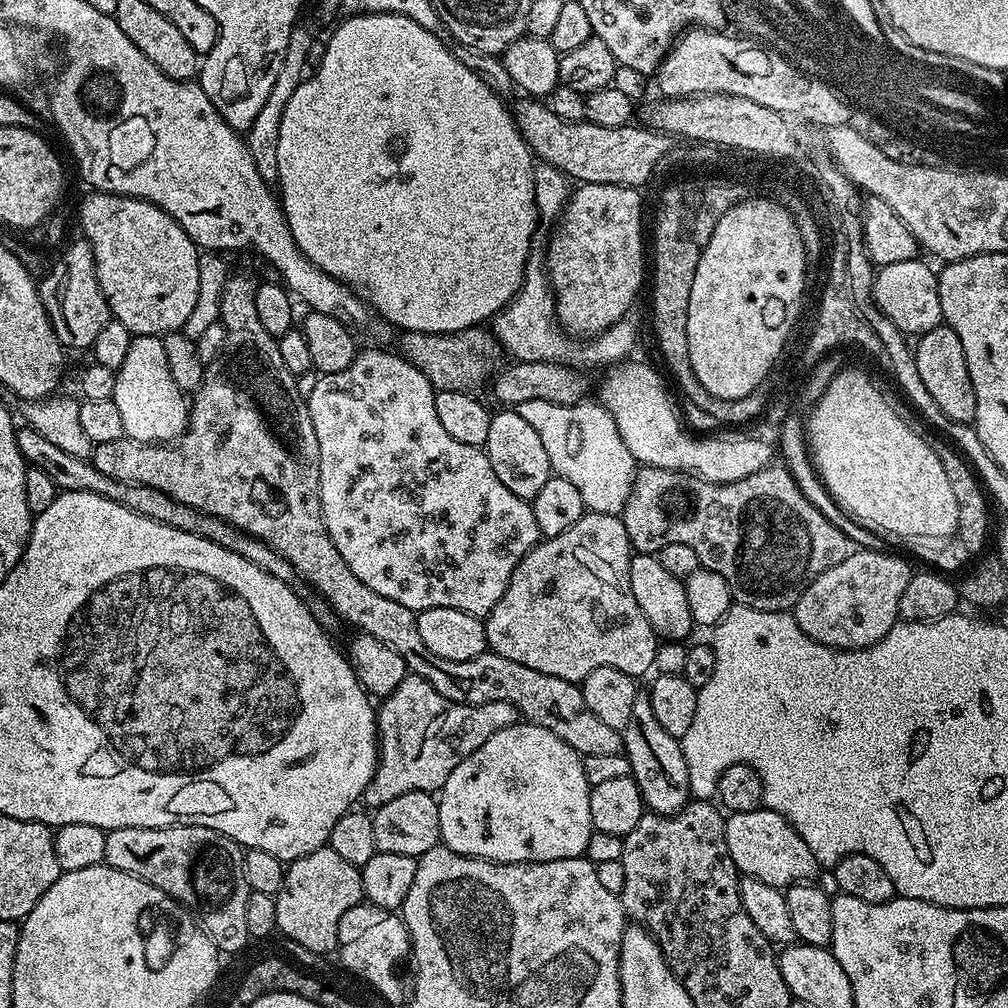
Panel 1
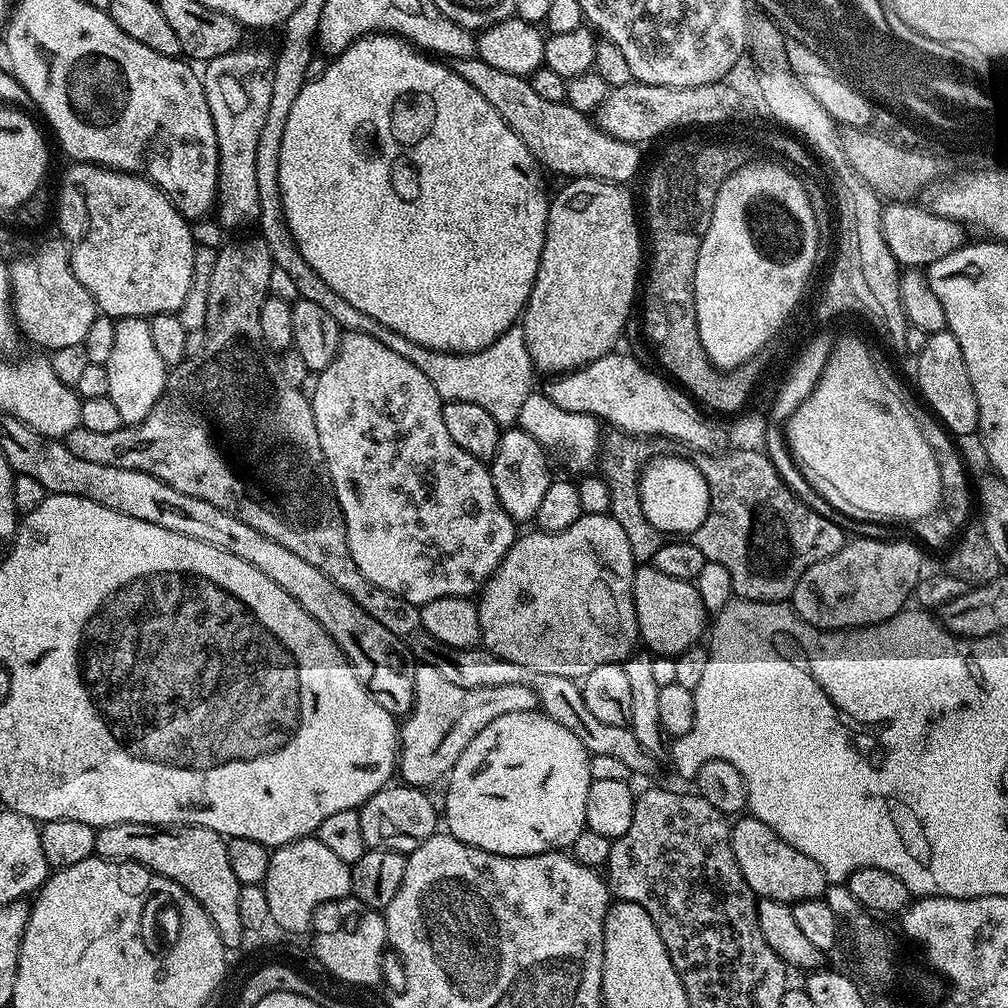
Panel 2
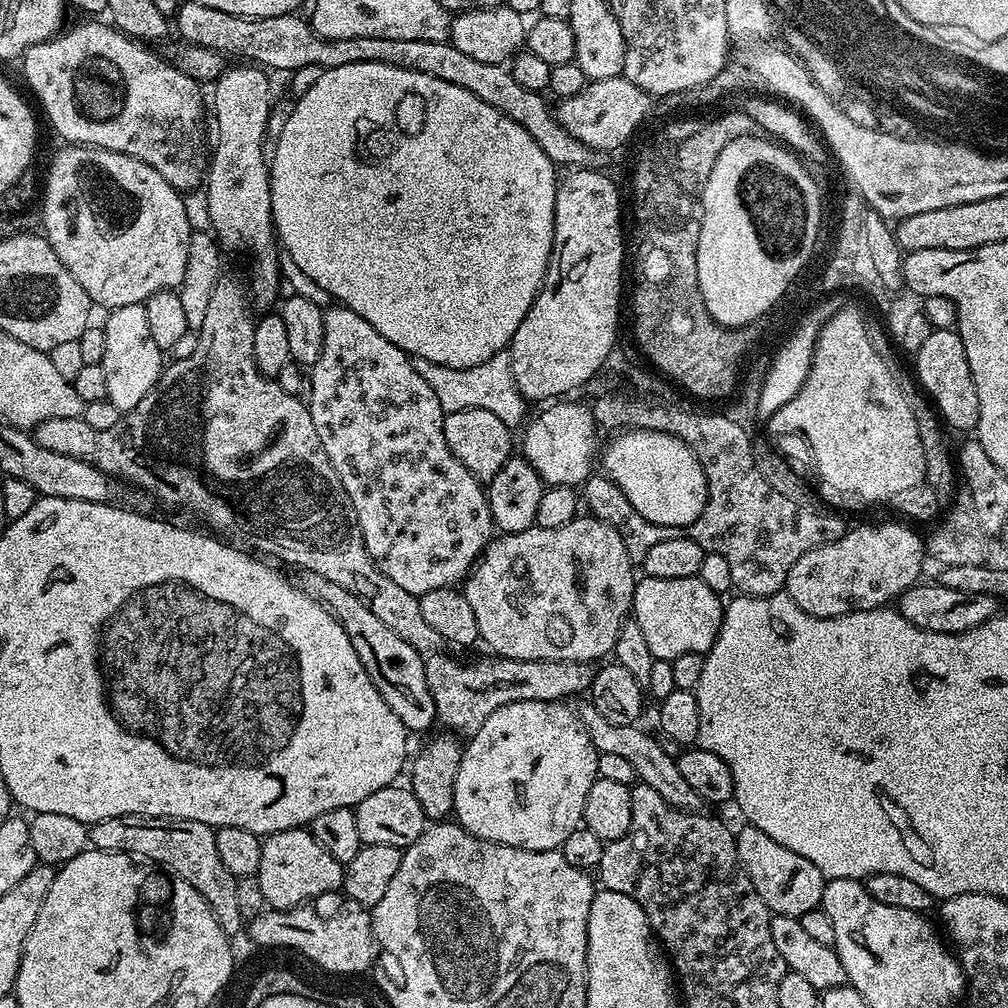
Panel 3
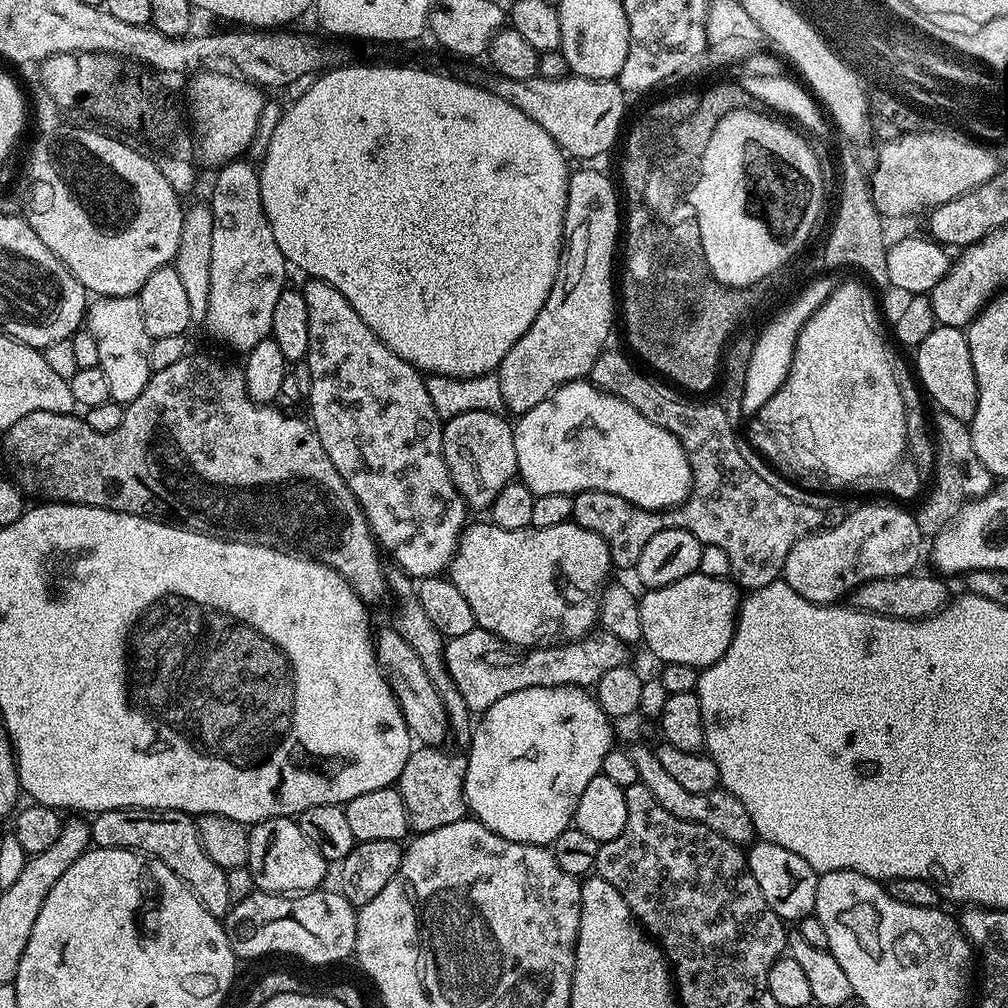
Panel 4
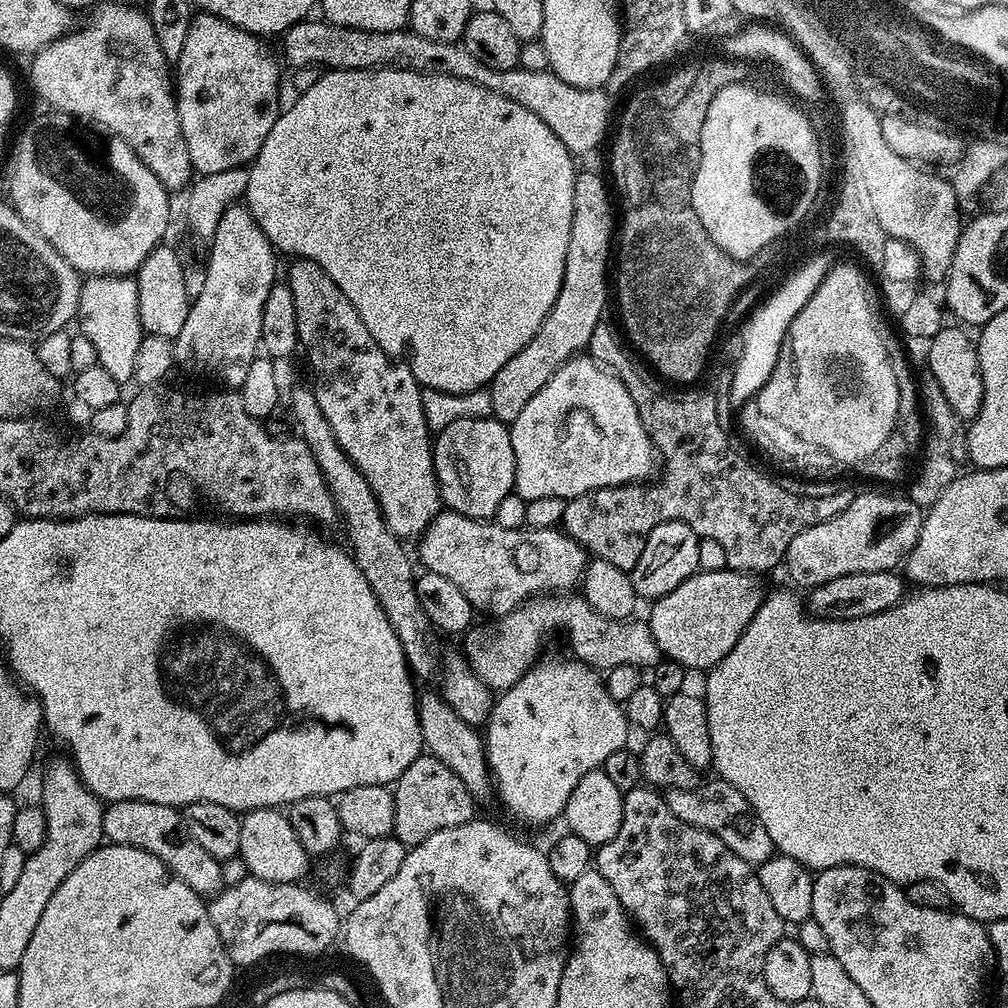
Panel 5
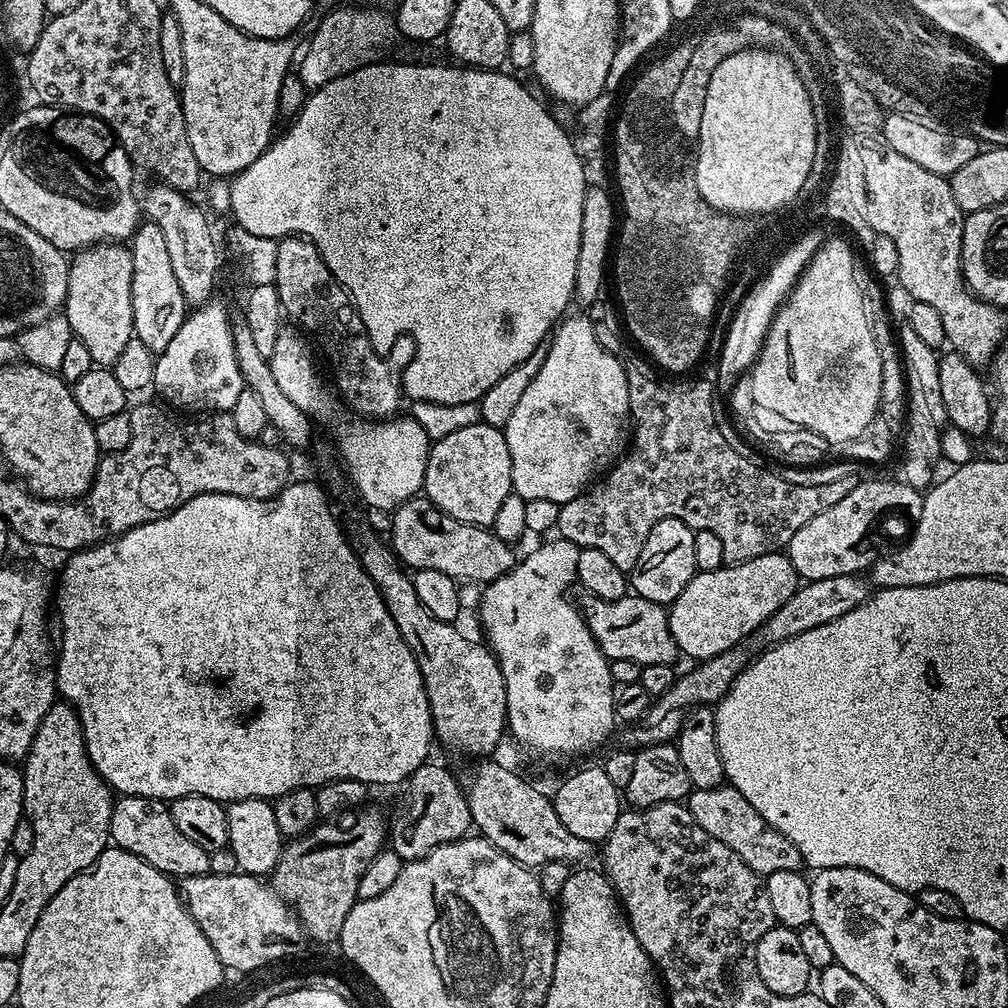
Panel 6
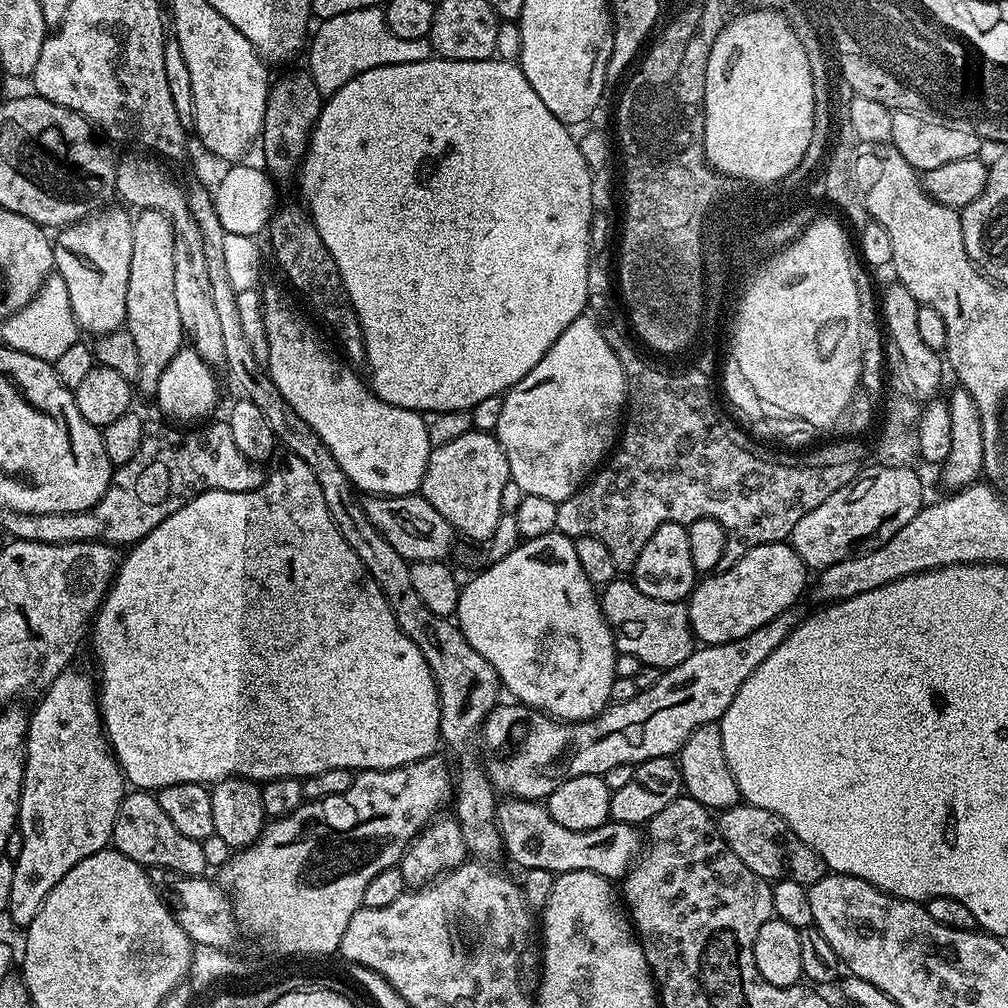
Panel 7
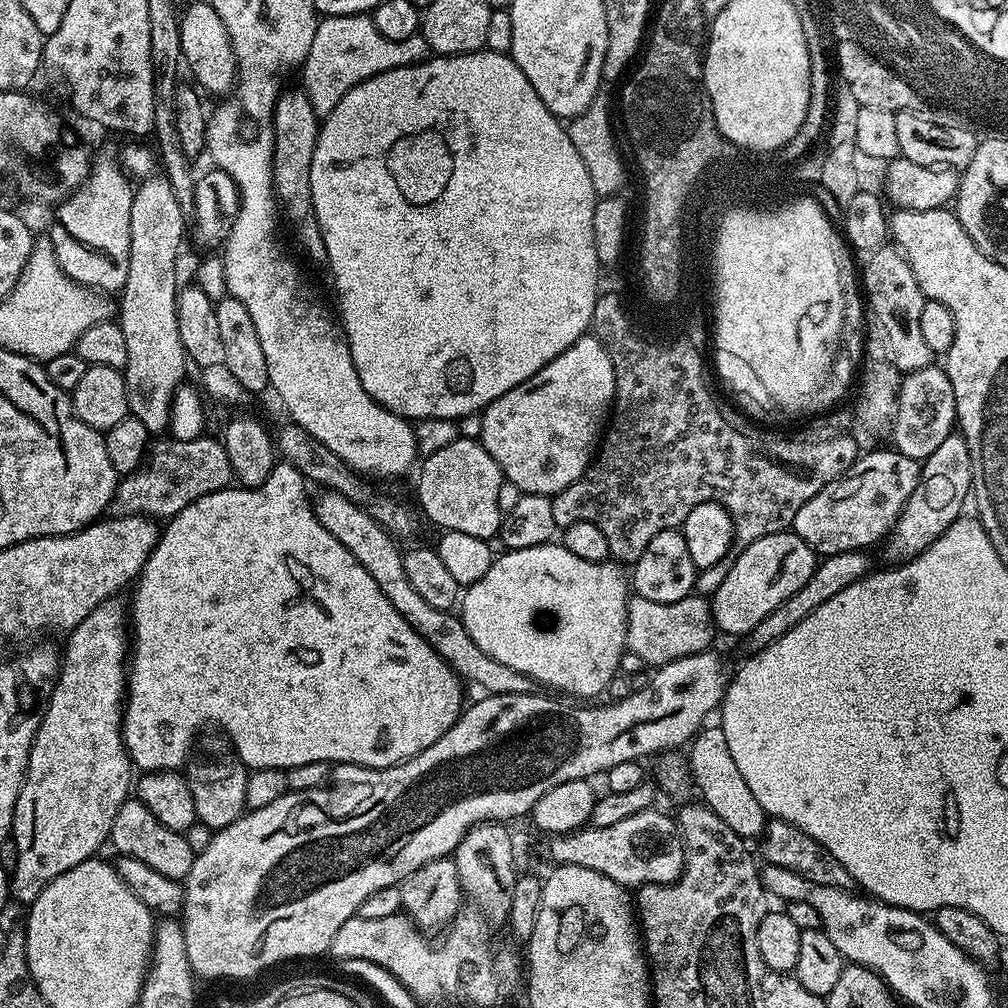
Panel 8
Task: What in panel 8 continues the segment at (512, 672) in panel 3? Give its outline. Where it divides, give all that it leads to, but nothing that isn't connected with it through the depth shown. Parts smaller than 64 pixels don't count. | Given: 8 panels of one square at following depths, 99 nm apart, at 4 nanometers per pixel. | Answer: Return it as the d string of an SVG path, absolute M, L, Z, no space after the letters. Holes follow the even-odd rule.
M632 594L626 610L626 648L638 654L645 665L669 664L690 654L707 652L713 647L712 605L703 595L693 594L678 602L650 602L650 598Z

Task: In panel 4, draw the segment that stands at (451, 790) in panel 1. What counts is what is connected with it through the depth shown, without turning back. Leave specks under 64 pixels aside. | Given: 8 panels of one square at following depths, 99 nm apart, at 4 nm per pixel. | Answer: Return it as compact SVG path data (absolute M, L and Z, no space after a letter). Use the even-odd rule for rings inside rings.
M534 686L526 690L514 690L514 694L506 694L506 698L498 698L494 706L490 706L479 717L480 729L473 731L470 736L472 745L466 751L468 765L464 771L464 797L468 803L468 812L481 824L485 824L490 831L506 838L510 842L522 842L523 844L539 844L541 846L551 846L562 834L562 830L573 827L578 798L582 798L582 790L586 790L586 785L590 783L590 778L600 775L602 758L610 754L614 747L612 740L613 721L600 708L600 703L596 701L595 695L591 691L582 688L554 686Z

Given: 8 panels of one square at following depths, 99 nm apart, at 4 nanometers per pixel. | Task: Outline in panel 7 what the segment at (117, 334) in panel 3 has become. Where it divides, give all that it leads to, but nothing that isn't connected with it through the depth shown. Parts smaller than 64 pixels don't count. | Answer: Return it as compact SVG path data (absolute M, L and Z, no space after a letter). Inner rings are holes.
M105 206L59 229L60 237L55 237L52 246L52 262L66 282L77 329L85 328L93 337L119 332L126 324L126 286L130 286L130 254L134 254L133 217L127 207L116 207Z

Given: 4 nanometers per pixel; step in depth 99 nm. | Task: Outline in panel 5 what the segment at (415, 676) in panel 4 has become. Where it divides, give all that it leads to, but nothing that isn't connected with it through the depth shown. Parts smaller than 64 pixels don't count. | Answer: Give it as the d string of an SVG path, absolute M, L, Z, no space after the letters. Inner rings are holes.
M421 691L416 705L418 718L420 719L420 733L424 739L424 748L427 755L438 758L442 766L450 766L458 778L462 778L462 786L472 795L472 799L483 802L488 795L493 795L494 781L492 773L488 770L488 753L486 751L486 740L480 736L473 725L468 724L445 702L439 691Z

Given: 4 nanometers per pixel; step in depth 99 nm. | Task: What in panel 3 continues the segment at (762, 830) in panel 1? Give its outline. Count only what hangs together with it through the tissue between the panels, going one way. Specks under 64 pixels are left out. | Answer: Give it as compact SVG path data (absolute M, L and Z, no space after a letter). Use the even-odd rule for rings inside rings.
M744 826L741 832L735 833L735 837L740 864L746 870L754 890L758 890L762 902L766 902L769 912L778 916L800 917L806 914L806 910L821 907L826 878L814 862L802 858L802 854L794 854L794 850L786 850L782 842L774 842L770 834L762 834L762 830L751 826Z

